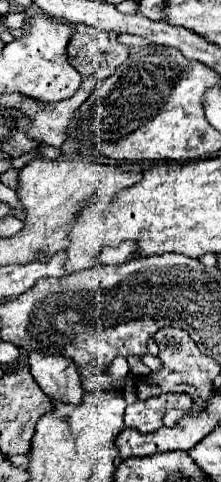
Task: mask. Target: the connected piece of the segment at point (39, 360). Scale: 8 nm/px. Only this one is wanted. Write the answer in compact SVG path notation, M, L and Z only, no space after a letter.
M29 352L29 368L35 382L53 400L71 404L81 402L81 378L75 364L71 364L67 356L43 356L43 352Z

